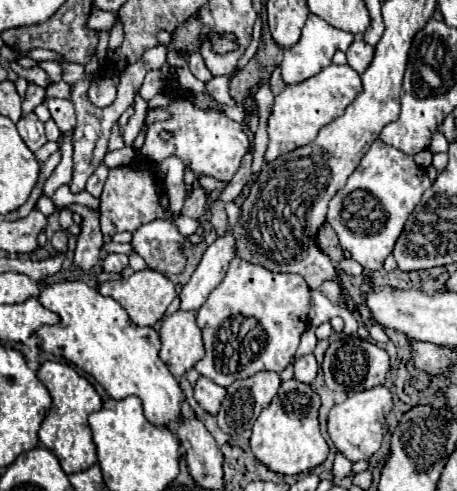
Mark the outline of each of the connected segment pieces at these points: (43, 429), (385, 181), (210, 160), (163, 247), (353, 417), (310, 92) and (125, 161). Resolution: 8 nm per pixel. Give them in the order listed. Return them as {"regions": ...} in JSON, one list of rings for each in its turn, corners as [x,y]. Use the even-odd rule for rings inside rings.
{"regions":[[[[44,362],[38,370],[38,380],[46,386],[46,390],[52,396],[52,408],[38,430],[38,440],[58,458],[66,474],[74,474],[90,468],[92,464],[96,464],[96,448],[88,426],[88,414],[102,408],[102,400],[98,392],[70,364],[62,364],[62,362]]],[[[374,140],[370,150],[362,156],[346,186],[328,204],[328,222],[338,234],[340,246],[358,260],[364,270],[382,268],[386,256],[392,252],[404,222],[420,202],[422,194],[432,186],[426,170],[416,166],[412,156]]],[[[178,94],[166,106],[166,110],[170,112],[168,120],[158,120],[158,122],[150,122],[150,124],[144,122],[142,124],[146,138],[144,138],[144,144],[140,148],[140,154],[152,162],[162,162],[168,156],[178,156],[184,162],[184,166],[196,174],[196,178],[214,176],[218,180],[232,180],[234,172],[240,168],[242,156],[246,154],[246,150],[250,146],[250,140],[248,140],[244,128],[224,114],[198,108],[184,94]],[[160,130],[170,130],[174,134],[172,140],[162,142]]],[[[154,220],[140,226],[132,240],[136,254],[146,260],[148,268],[162,274],[178,274],[184,270],[186,260],[180,252],[182,244],[186,244],[184,236],[168,220]]],[[[376,386],[364,392],[348,394],[340,404],[334,404],[328,412],[328,434],[338,452],[342,452],[350,462],[368,460],[382,444],[384,420],[392,410],[392,394],[386,386]]],[[[331,63],[324,70],[320,70],[316,76],[312,76],[300,84],[294,84],[294,86],[286,86],[274,98],[274,108],[268,118],[270,144],[268,144],[268,152],[266,152],[266,162],[276,160],[284,152],[310,144],[318,136],[320,128],[330,124],[334,118],[342,116],[344,110],[348,108],[348,104],[352,104],[360,92],[362,92],[360,74],[348,64]]],[[[122,148],[122,150],[114,150],[108,152],[104,158],[104,164],[108,164],[108,168],[120,168],[120,166],[128,166],[132,162],[132,158],[136,156],[136,152],[132,148]]]]}

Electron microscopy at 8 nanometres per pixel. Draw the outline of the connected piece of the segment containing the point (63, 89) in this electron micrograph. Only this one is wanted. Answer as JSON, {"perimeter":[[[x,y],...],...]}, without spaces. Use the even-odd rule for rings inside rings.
{"perimeter":[[[50,84],[46,94],[52,98],[70,98],[70,90],[72,90],[70,84]]]}

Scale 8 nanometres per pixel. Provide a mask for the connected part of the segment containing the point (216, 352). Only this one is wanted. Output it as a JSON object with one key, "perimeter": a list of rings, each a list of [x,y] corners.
{"perimeter":[[[232,258],[226,278],[196,312],[206,356],[194,368],[224,388],[262,370],[282,372],[290,364],[300,336],[310,324],[308,310],[310,288],[302,276],[274,274],[262,266]]]}

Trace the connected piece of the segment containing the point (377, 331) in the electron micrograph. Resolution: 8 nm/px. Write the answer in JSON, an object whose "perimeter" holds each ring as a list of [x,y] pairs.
{"perimeter":[[[368,318],[368,322],[366,322],[366,328],[368,328],[368,332],[370,332],[370,338],[374,340],[374,342],[388,342],[388,336],[386,336],[386,332],[384,332],[384,328],[374,320],[374,318]]]}

